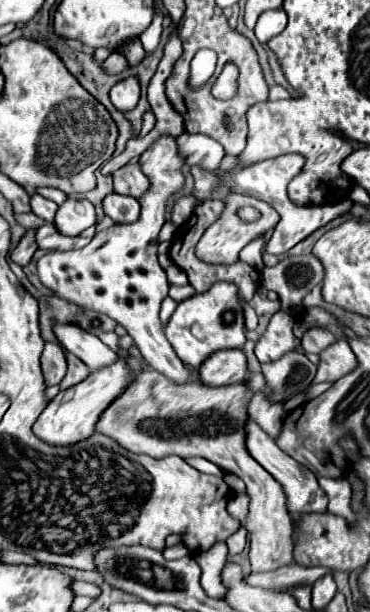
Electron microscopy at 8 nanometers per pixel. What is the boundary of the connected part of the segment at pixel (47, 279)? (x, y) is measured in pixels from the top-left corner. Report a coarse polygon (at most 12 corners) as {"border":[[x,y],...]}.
{"border":[[175,138],[139,162],[139,220],[81,250],[47,252],[39,280],[113,318],[151,368],[183,384],[159,308],[167,196],[183,186]]}

